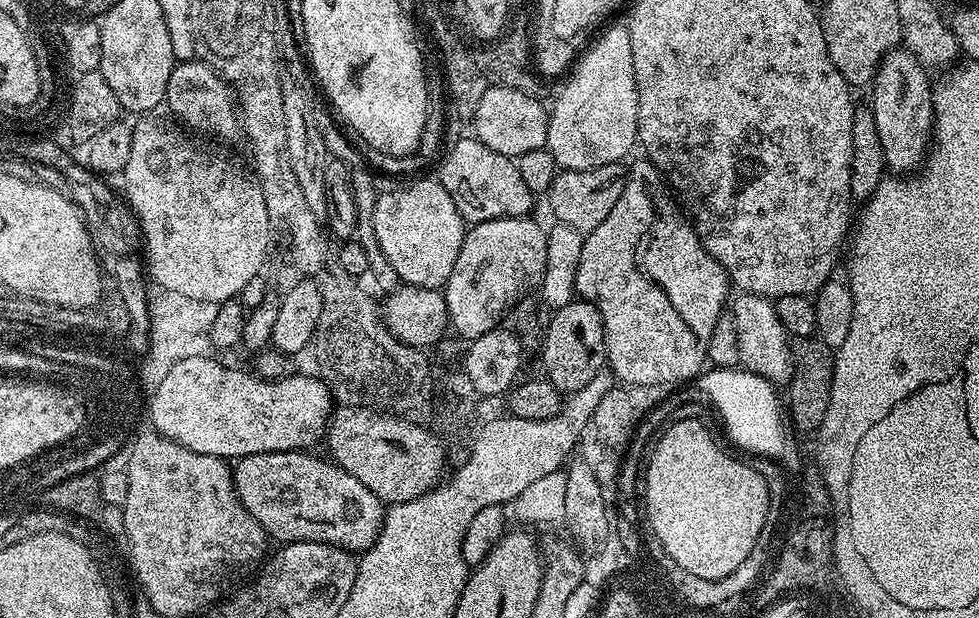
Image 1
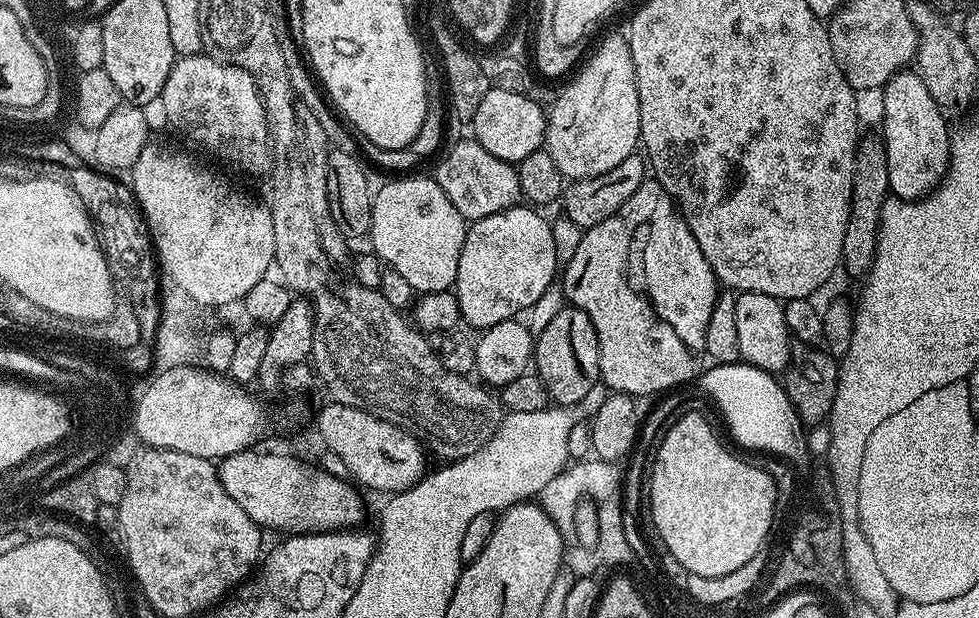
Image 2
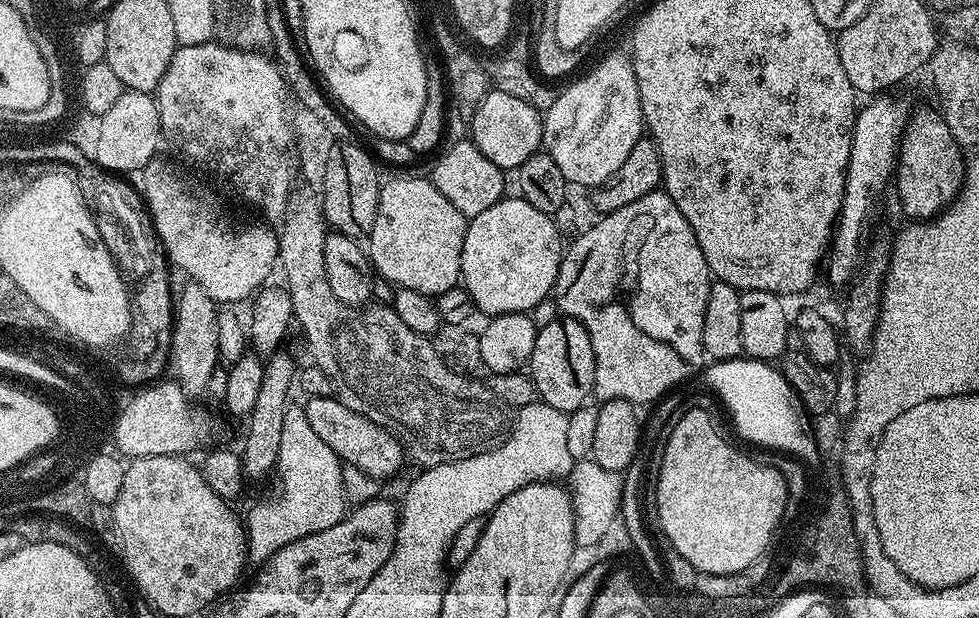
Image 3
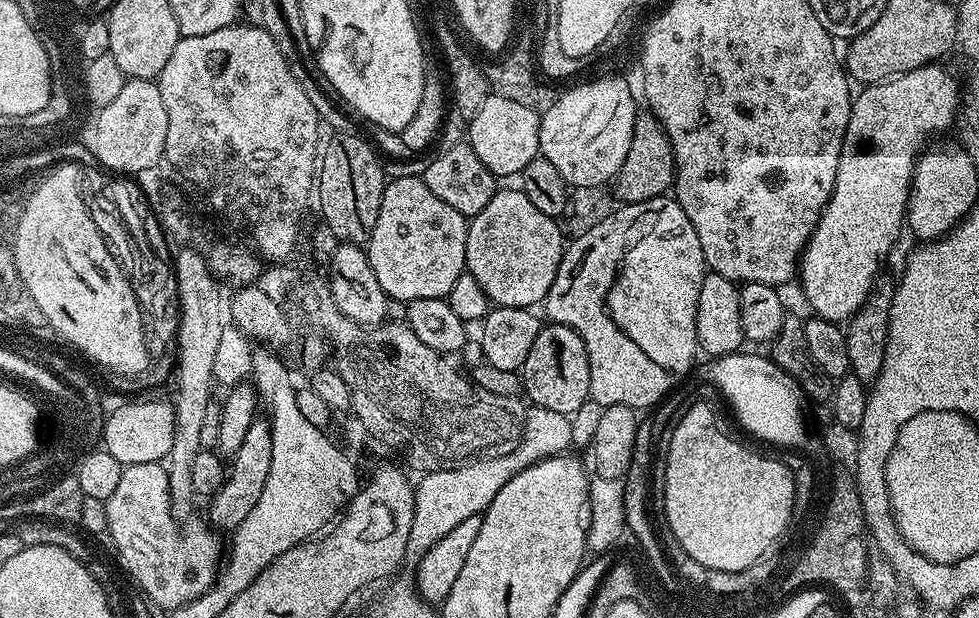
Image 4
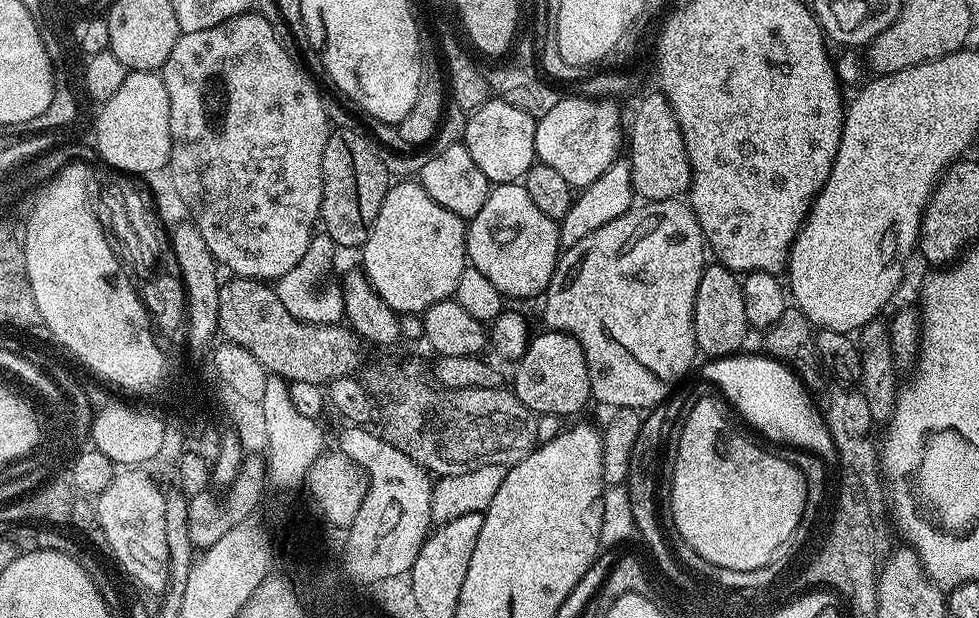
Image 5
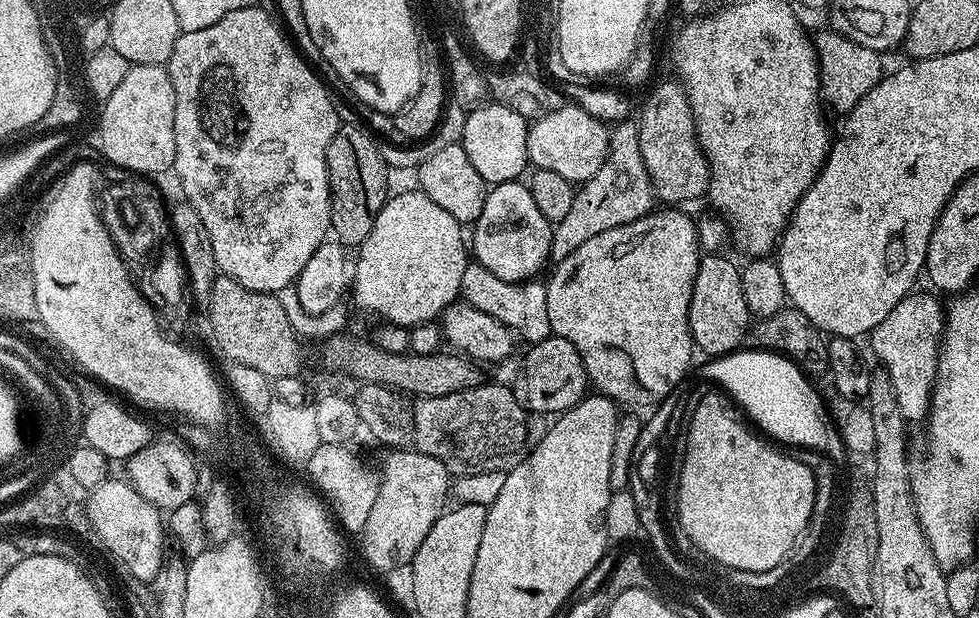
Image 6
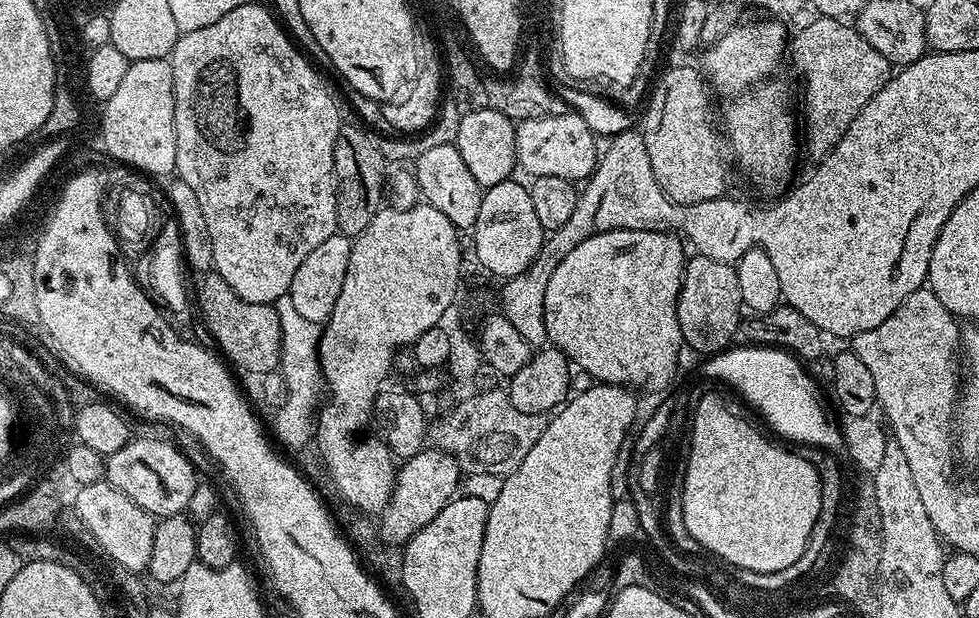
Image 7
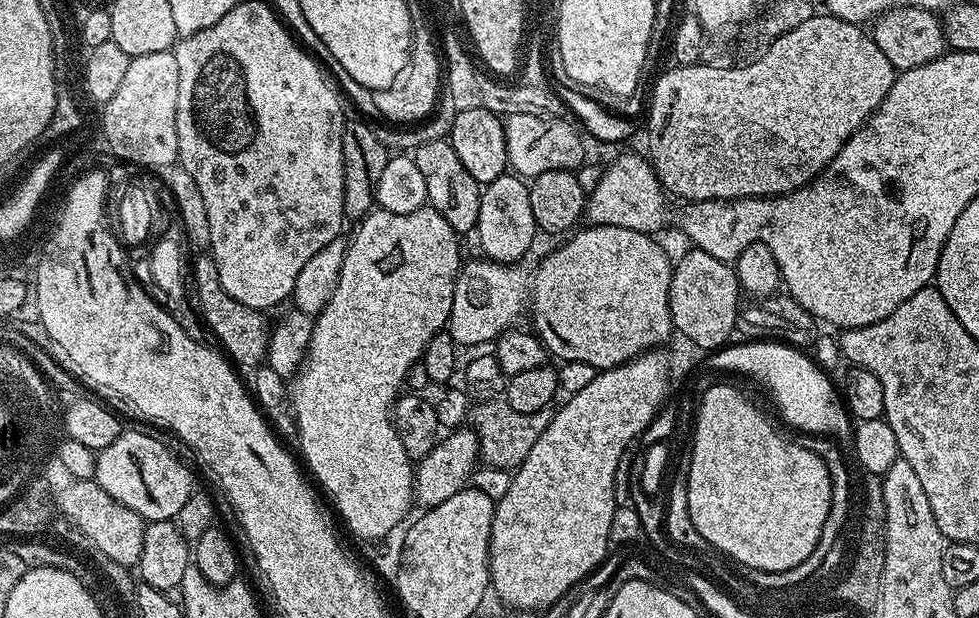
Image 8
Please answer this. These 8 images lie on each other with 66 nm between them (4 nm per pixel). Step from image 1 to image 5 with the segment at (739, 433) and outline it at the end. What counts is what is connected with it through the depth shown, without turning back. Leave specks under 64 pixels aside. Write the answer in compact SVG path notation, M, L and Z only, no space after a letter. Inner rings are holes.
M744 352L715 357L702 370L703 376L712 382L738 410L739 414L760 434L768 430L768 434L790 442L793 449L812 452L826 464L837 461L837 448L834 446L833 436L829 432L828 424L824 422L823 413L816 408L809 396L809 389L796 377L796 373L782 363L778 363L766 354L760 356L746 356Z

